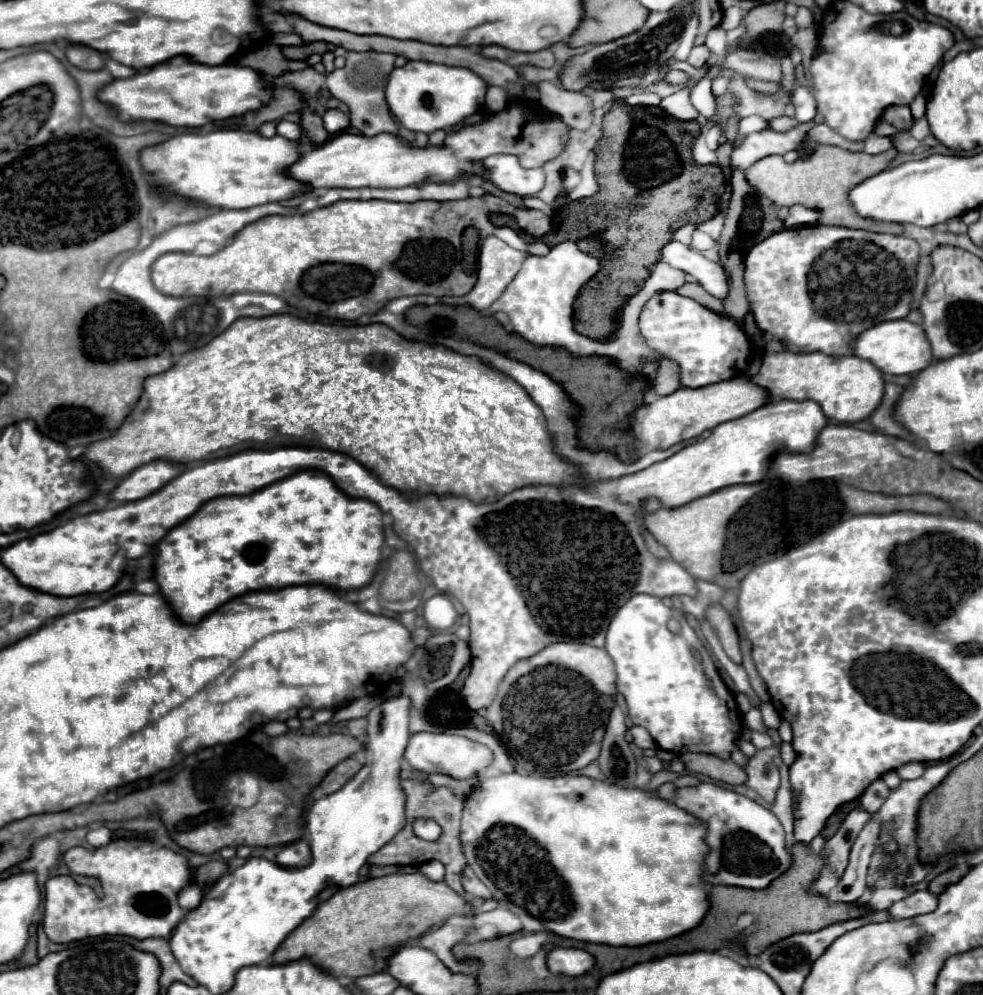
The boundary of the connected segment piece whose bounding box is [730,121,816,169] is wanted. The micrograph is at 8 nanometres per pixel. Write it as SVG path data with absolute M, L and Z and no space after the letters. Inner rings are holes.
M800 123L792 131L786 133L776 133L772 129L764 129L758 133L750 133L740 145L734 147L732 151L732 167L734 169L748 169L752 163L756 163L762 157L768 155L784 155L792 149L798 149L806 137L806 133L814 127L816 123Z

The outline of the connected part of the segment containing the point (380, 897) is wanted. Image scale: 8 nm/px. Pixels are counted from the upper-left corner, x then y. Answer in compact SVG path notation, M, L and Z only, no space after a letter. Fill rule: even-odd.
M420 871L362 879L352 887L342 887L328 901L318 903L316 911L278 947L272 963L308 957L336 977L346 975L356 979L372 975L384 971L388 959L402 945L420 939L430 927L442 925L454 915L470 917L472 903L468 897L450 889L446 881L432 883Z

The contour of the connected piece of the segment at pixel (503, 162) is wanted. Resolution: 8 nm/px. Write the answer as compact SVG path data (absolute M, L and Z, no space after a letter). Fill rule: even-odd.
M492 155L484 159L484 177L502 191L528 197L544 187L542 169L526 169L516 155Z

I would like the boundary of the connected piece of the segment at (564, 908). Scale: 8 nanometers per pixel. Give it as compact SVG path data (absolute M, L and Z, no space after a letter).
M596 761L590 763L588 767L580 769L578 773L580 775L546 774L546 777L506 773L506 775L498 775L498 777L480 781L480 785L464 801L462 829L460 829L462 851L466 855L468 865L476 873L476 877L492 891L492 897L496 897L502 907L510 909L516 915L528 913L528 915L540 919L550 931L554 931L562 937L584 941L584 943L638 947L638 945L666 941L670 937L682 935L682 933L698 927L700 921L704 919L704 915L708 913L708 891L702 885L704 883L702 865L704 865L704 855L708 855L708 843L704 843L704 823L700 823L700 819L696 819L694 815L688 815L688 811L676 807L672 801L660 799L656 795L656 791L644 791L644 789L636 789L636 787L634 789L616 787L614 783L598 781L598 779L604 779L604 775L600 775L600 767Z

